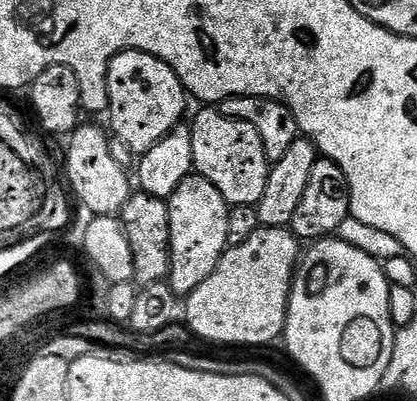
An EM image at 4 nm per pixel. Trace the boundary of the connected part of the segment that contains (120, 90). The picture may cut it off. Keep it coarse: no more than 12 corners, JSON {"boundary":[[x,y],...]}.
{"boundary":[[155,55],[105,71],[112,136],[146,153],[182,124],[183,83]]}

